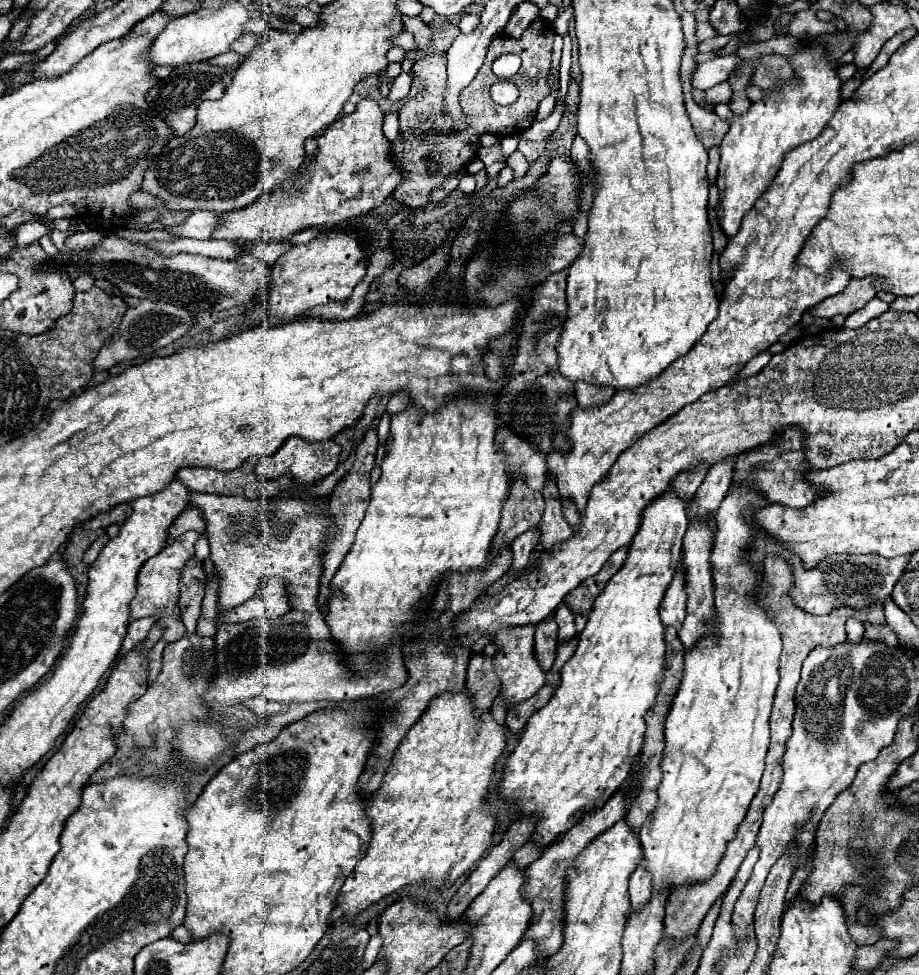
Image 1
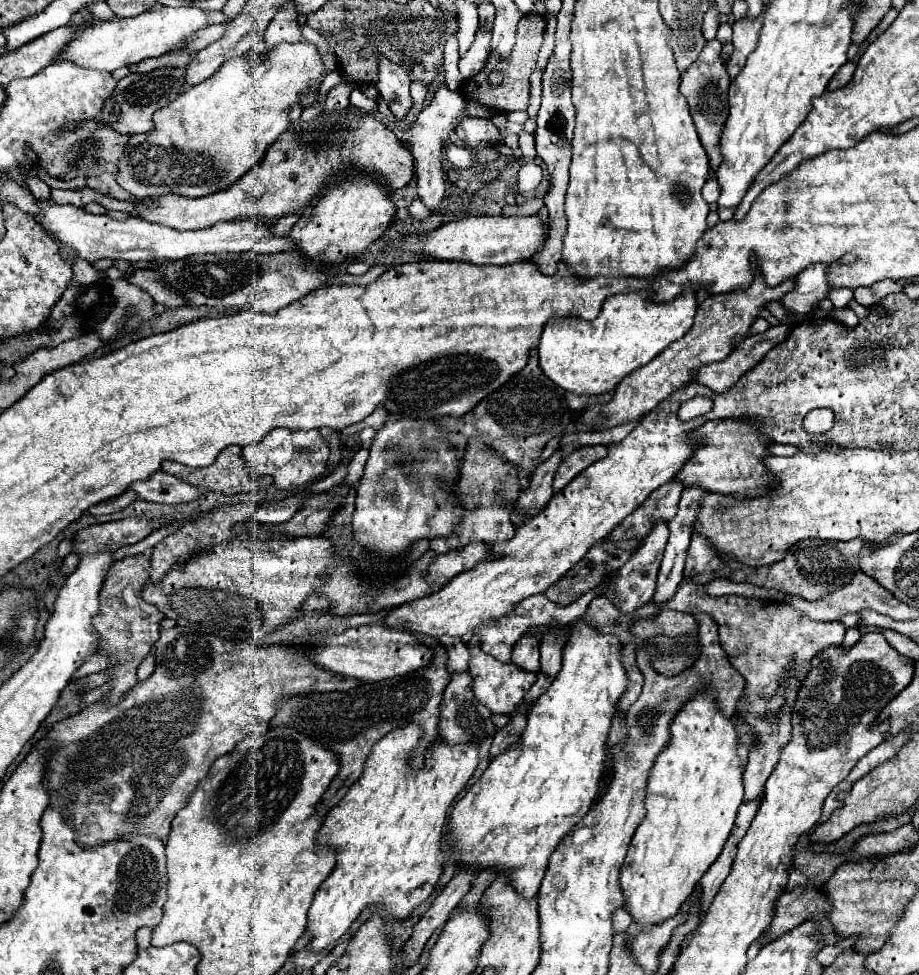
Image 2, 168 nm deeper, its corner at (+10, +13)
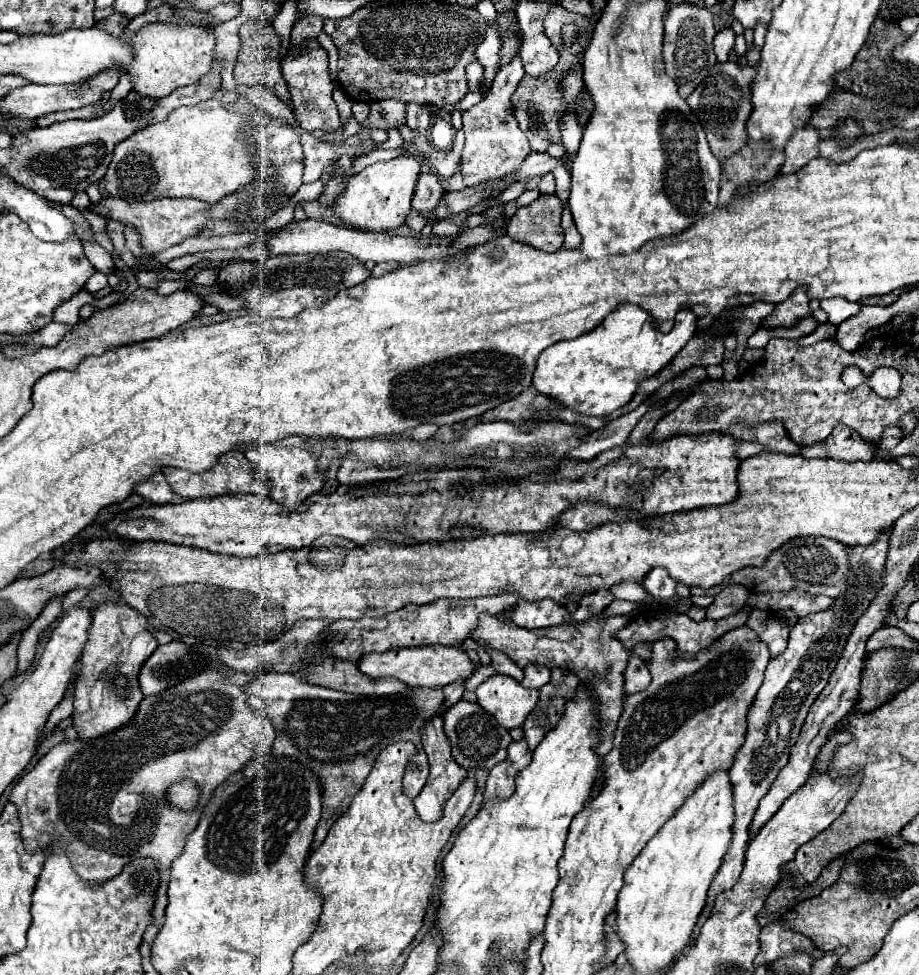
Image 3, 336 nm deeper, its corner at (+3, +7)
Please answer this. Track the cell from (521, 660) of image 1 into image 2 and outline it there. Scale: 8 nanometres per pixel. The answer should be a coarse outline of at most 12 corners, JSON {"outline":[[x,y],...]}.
{"outline":[[471,647],[471,691],[511,715],[537,681]]}

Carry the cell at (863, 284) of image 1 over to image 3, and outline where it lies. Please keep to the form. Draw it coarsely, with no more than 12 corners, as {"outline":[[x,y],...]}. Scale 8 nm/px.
{"outline":[[800,287],[790,299],[762,321],[764,327],[794,327],[812,315],[808,289]]}

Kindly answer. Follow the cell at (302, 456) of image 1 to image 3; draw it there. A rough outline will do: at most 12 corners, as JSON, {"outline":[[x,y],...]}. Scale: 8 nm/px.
{"outline":[[264,445],[244,453],[270,481],[270,497],[296,509],[324,485],[318,457]]}

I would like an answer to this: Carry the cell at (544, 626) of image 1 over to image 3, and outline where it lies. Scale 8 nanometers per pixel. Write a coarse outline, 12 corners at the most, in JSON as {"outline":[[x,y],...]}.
{"outline":[[526,665],[524,687],[540,689],[550,681],[546,665]]}

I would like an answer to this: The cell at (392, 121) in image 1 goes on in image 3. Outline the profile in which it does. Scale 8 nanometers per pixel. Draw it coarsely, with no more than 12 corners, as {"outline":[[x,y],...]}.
{"outline":[[438,219],[432,233],[438,237],[458,237],[460,227],[448,219]]}

